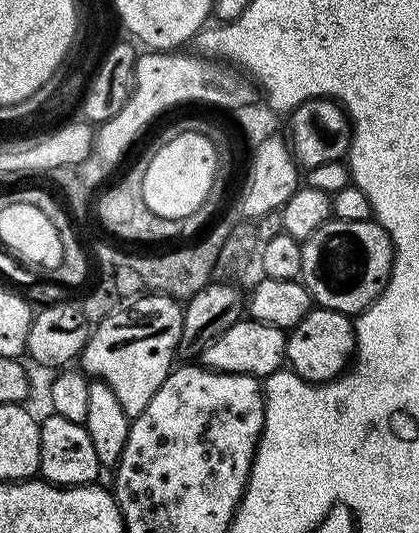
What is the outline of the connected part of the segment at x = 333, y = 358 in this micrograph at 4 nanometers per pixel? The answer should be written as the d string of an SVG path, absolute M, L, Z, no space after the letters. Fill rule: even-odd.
M315 306L286 336L286 363L310 383L327 383L347 370L354 353L354 325L351 316L327 307Z

